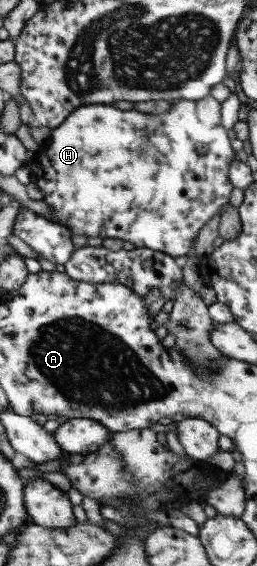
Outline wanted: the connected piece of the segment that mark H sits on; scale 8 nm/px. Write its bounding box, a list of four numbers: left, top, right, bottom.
[29,95,233,261]

